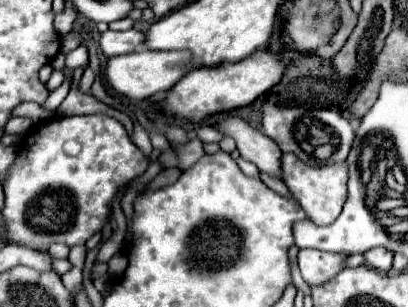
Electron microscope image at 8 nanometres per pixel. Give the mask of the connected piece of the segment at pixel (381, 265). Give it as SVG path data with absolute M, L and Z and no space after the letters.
M382 246L372 248L364 254L364 258L366 258L366 266L378 270L380 274L386 274L392 268L392 252L388 248Z

